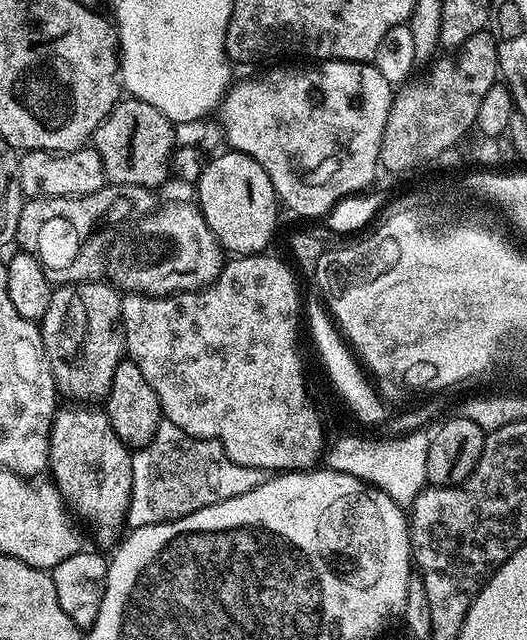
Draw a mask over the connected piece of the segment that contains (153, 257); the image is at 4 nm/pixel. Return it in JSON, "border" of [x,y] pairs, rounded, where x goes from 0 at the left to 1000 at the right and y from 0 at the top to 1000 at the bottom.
{"border":[[[364,316],[359,317],[321,317],[315,323],[300,322],[285,330],[273,342],[262,342],[243,363],[245,375],[213,394],[203,423],[209,431],[214,428],[213,441],[231,456],[262,461],[336,461],[343,455],[383,453],[412,438],[423,416],[423,388],[400,364],[381,325]]]}

